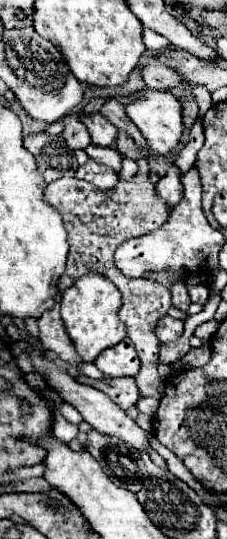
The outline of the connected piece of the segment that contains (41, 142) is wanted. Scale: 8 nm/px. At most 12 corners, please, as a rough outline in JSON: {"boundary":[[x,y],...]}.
{"boundary":[[27,135],[45,183],[73,177],[79,167],[61,135]]}

